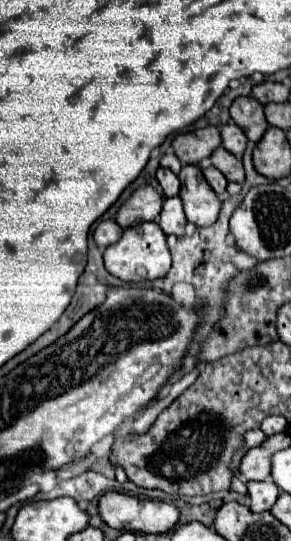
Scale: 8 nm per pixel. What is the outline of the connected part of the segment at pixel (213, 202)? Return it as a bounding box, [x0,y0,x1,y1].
[180,165,220,227]

